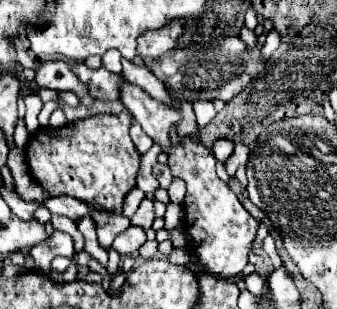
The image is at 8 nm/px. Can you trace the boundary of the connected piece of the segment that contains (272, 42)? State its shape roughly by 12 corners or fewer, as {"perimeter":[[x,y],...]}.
{"perimeter":[[271,30],[261,49],[264,59],[268,60],[279,47],[281,35]]}

